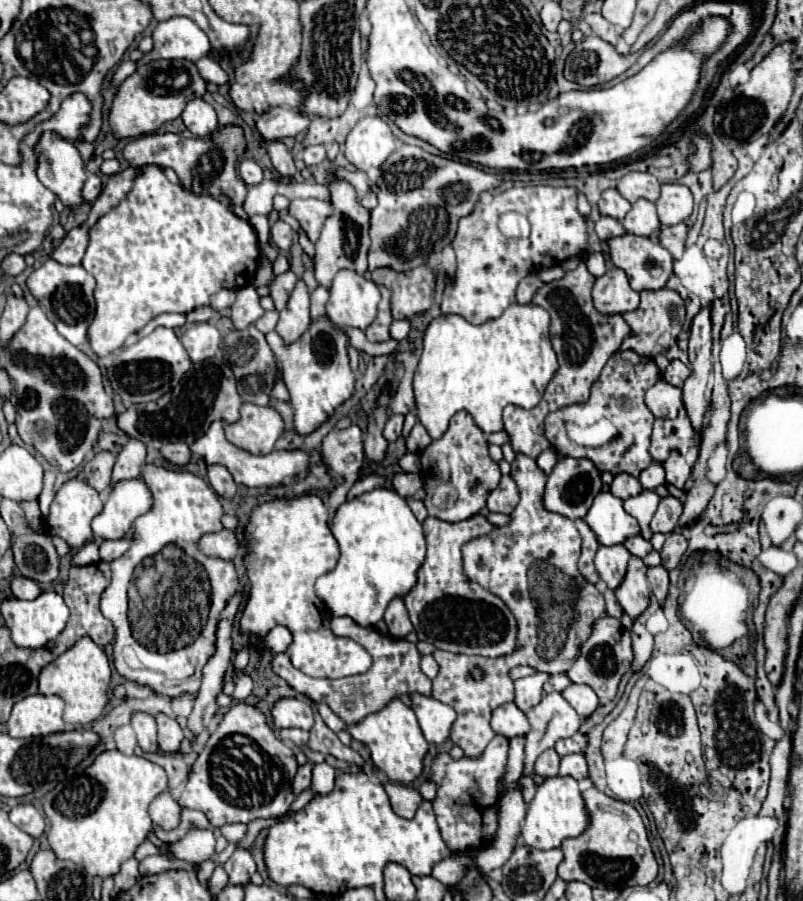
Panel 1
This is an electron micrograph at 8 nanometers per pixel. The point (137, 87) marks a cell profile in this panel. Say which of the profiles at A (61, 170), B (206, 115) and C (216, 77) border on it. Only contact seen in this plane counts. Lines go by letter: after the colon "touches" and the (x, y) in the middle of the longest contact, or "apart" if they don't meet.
A: apart
B: touches (188, 102)
C: touches (199, 72)

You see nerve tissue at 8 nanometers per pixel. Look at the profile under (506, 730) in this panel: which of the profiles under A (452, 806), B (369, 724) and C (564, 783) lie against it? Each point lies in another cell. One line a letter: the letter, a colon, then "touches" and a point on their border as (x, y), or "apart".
A: touches (503, 736)
B: apart
C: apart

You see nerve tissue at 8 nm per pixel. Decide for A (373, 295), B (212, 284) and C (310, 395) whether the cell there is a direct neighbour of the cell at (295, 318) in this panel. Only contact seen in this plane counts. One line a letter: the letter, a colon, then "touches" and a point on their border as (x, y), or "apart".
A: apart
B: apart
C: touches (296, 339)

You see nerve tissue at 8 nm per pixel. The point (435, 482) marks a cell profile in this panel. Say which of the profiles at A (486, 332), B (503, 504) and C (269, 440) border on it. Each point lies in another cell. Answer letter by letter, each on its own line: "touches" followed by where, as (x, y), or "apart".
A: touches (472, 418)
B: touches (493, 490)
C: apart

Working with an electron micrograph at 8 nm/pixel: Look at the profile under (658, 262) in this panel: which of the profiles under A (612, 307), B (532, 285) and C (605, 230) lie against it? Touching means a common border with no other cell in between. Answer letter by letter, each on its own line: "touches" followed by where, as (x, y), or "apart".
A: touches (627, 277)
B: apart
C: touches (614, 236)

